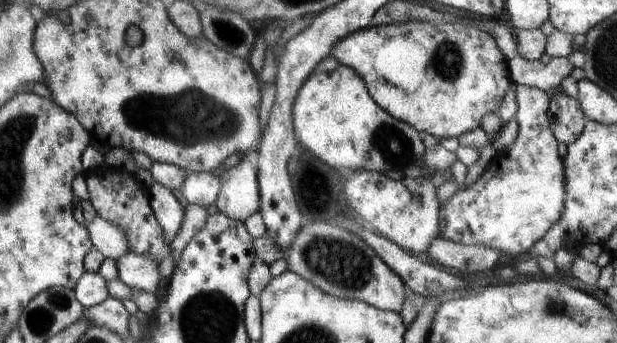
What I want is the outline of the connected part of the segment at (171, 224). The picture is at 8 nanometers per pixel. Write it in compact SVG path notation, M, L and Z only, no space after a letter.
M155 182L148 189L148 197L153 214L159 221L164 237L170 244L181 228L185 205L182 205L177 196L166 186Z

